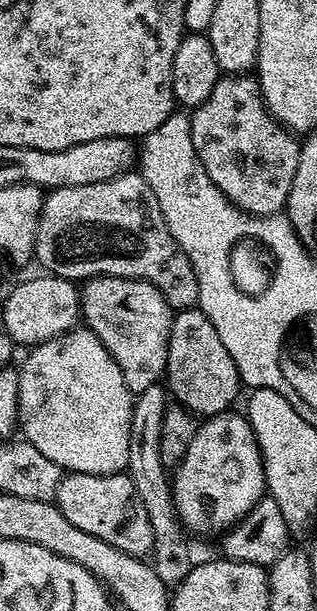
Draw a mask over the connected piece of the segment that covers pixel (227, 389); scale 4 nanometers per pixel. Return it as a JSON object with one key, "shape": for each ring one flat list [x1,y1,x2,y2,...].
{"shape":[[198,307,180,309,172,316,165,385,170,396,199,419,228,412,241,390,233,355,225,351,225,343,217,336,217,327,209,323]]}

